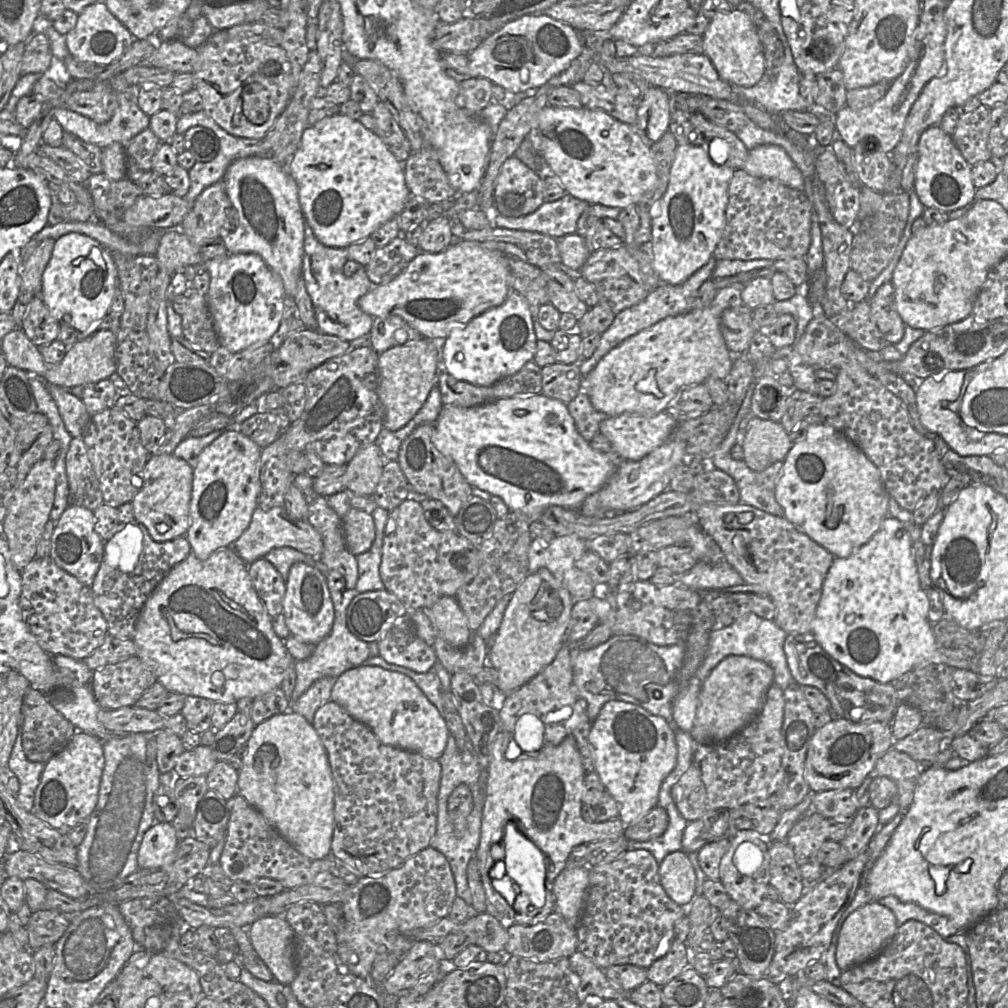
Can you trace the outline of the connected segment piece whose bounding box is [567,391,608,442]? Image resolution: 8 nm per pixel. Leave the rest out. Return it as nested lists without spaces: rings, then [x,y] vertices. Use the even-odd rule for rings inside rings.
[[[581,391],[567,404],[567,407],[577,431],[588,442],[599,432],[601,422],[608,417],[605,413],[593,408],[585,391]]]

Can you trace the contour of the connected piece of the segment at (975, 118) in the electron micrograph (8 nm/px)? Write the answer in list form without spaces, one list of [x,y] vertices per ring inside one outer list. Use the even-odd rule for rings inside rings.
[[[978,106],[973,112],[959,116],[952,139],[966,161],[971,165],[991,160],[989,133],[991,109]]]

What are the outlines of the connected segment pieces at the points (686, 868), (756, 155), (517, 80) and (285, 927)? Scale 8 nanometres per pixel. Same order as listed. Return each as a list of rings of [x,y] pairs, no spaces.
[[[682,850],[668,854],[658,868],[659,880],[668,897],[682,907],[689,907],[696,897],[694,868]]]
[[[760,145],[749,150],[742,169],[752,176],[776,180],[796,190],[804,188],[802,172],[787,152],[776,145]]]
[[[544,13],[528,14],[506,23],[468,54],[470,78],[487,78],[506,91],[539,88],[565,71],[583,50],[580,33]]]
[[[265,916],[249,927],[249,939],[276,981],[290,985],[296,976],[295,932],[283,916]]]

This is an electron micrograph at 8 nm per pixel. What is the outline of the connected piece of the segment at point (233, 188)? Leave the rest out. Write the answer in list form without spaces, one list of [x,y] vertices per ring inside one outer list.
[[[249,156],[235,160],[223,182],[232,206],[226,209],[231,229],[222,238],[228,253],[254,253],[262,257],[283,282],[285,297],[293,300],[304,257],[305,217],[294,178],[271,157]]]

